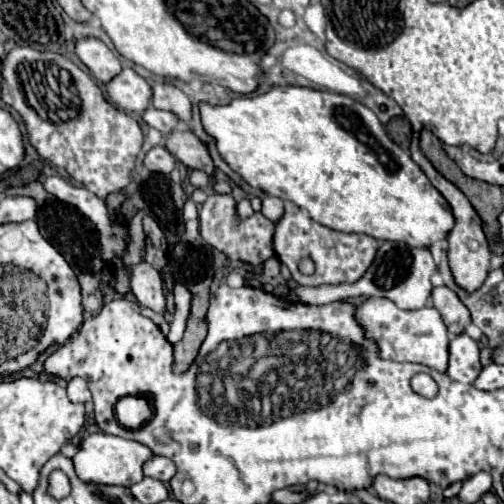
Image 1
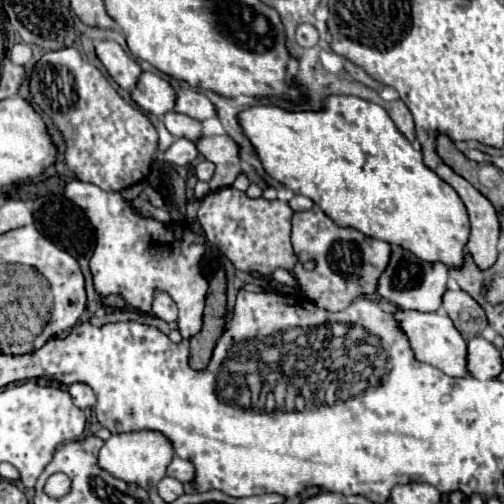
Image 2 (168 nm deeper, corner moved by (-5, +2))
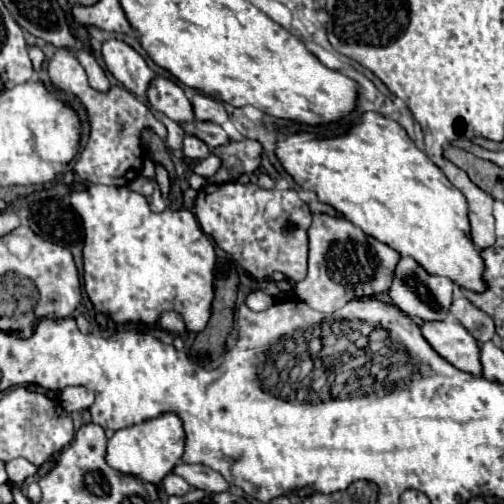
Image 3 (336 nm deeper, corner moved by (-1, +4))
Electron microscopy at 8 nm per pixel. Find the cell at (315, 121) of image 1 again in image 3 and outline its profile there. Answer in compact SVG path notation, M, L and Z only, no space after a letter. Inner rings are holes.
M365 113L363 119L347 135L335 139L317 141L317 137L311 133L295 133L285 141L279 141L275 153L285 171L305 191L315 191L319 195L319 201L341 211L345 219L361 227L367 235L393 247L403 257L415 259L431 275L449 277L459 287L475 293L487 291L487 281L483 279L485 263L470 237L465 195L423 151L415 147L405 129L393 119L379 113Z

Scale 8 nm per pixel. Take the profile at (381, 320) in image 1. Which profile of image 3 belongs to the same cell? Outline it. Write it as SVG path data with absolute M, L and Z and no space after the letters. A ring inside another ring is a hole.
M449 317L445 321L425 323L423 337L457 369L471 375L481 375L483 367L479 361L479 343L457 319Z

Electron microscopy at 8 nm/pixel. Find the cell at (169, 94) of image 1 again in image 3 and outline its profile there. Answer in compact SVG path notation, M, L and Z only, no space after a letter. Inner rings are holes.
M195 93L193 99L193 111L195 111L195 119L199 121L211 121L211 123L225 123L229 117L227 117L227 111L223 107L221 101L209 97L209 95L203 95L203 93Z

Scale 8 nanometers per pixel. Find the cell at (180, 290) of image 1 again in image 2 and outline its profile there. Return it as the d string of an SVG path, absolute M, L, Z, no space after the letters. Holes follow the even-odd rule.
M69 181L65 185L65 197L79 205L89 217L97 233L97 245L89 261L95 289L107 297L119 293L127 305L135 311L149 313L155 289L163 289L179 307L177 329L183 339L193 337L201 329L201 315L205 305L207 281L201 275L199 261L205 253L205 239L195 235L189 227L165 227L153 219L147 219L133 211L119 193L107 193L93 183Z

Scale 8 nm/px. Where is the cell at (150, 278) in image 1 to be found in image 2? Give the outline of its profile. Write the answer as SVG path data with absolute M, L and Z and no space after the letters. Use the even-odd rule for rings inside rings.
M157 289L155 295L153 295L153 309L151 309L151 313L153 313L155 317L167 321L167 323L175 323L175 321L177 321L177 305L175 305L173 299L171 299L165 291L161 291L161 289Z

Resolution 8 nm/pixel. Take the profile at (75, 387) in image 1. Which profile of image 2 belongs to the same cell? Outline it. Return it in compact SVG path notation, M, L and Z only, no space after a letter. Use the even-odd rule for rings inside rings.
M73 383L73 385L69 385L69 393L71 393L73 403L75 403L77 407L81 407L81 409L93 407L95 401L97 401L93 389L91 389L89 385L85 385L85 383Z

